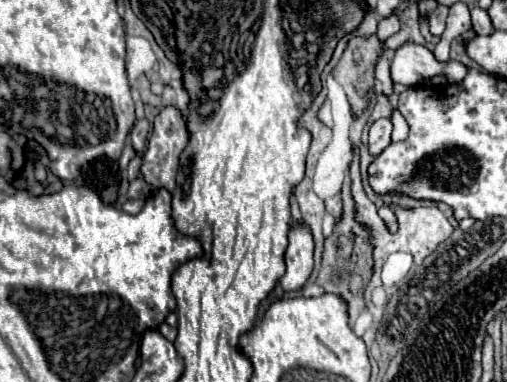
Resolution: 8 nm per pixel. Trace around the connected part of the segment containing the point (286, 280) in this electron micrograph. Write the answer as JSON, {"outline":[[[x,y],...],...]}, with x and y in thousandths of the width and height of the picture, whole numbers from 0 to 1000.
{"outline":[[[600,584],[592,594],[576,589],[568,626],[572,626],[572,641],[568,641],[564,668],[560,668],[564,720],[552,730],[552,746],[556,746],[560,762],[592,762],[600,751],[600,741],[607,736],[607,725],[615,715],[615,699],[619,699],[619,631],[615,631],[611,599]]]}

